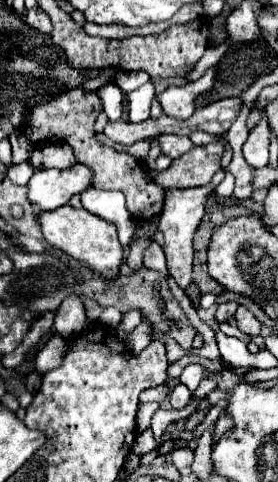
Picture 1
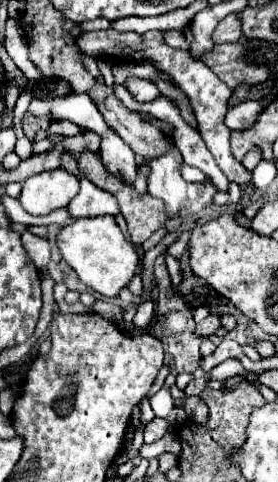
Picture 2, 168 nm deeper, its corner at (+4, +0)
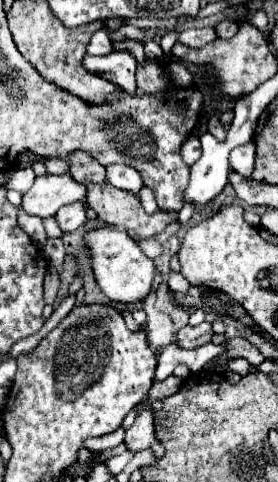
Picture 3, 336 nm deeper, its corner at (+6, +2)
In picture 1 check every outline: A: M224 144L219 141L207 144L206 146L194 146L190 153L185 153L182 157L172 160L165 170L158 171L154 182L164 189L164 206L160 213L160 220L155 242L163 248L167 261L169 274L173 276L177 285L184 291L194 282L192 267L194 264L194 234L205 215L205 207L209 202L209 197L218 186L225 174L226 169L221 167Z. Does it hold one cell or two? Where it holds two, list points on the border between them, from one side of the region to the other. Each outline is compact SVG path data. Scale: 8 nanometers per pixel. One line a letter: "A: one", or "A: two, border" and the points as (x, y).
A: two, border (221, 169), (205, 185), (164, 189)

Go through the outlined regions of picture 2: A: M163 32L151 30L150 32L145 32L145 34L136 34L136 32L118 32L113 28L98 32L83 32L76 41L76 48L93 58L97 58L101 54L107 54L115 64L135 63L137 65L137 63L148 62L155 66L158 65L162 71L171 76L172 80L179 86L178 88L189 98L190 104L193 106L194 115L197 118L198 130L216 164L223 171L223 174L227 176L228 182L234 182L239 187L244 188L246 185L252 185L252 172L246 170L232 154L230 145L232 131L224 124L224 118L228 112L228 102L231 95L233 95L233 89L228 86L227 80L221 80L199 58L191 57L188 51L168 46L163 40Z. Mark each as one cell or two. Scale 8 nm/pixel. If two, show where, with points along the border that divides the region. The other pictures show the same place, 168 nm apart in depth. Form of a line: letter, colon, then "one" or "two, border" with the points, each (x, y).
A: one

